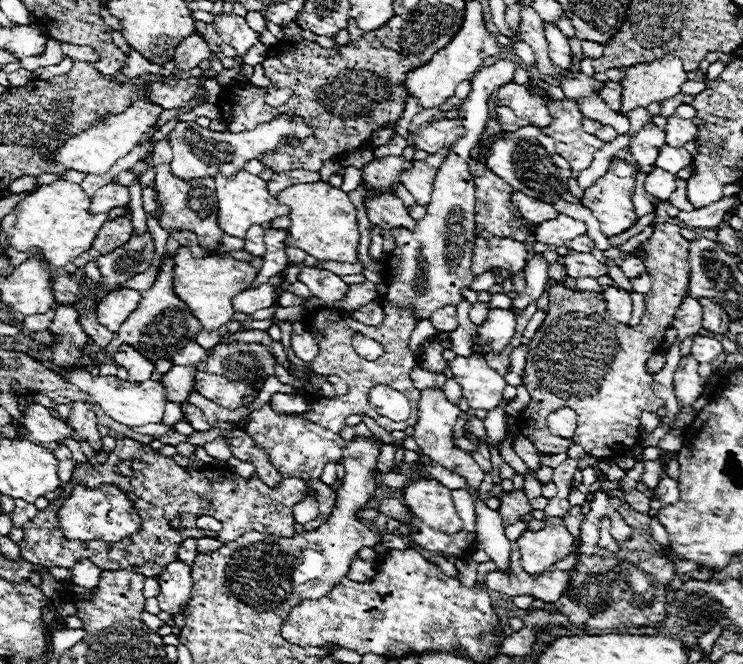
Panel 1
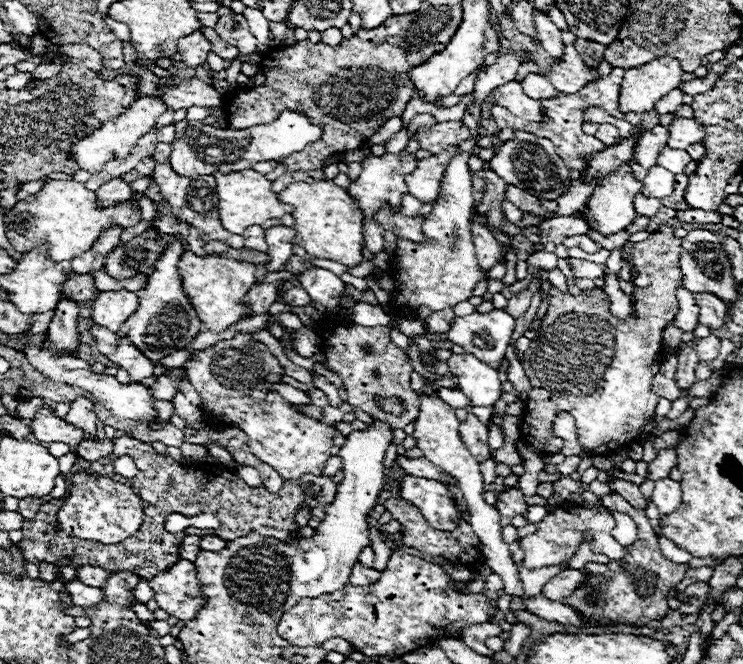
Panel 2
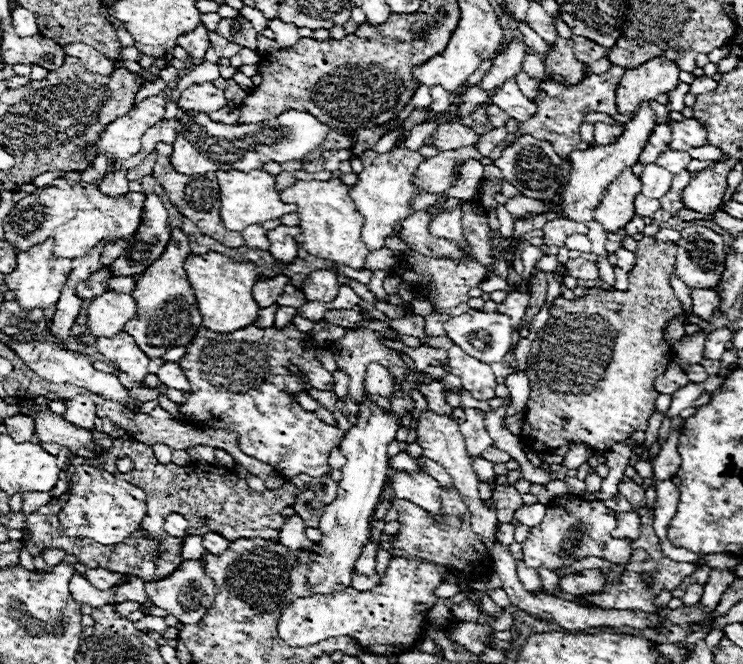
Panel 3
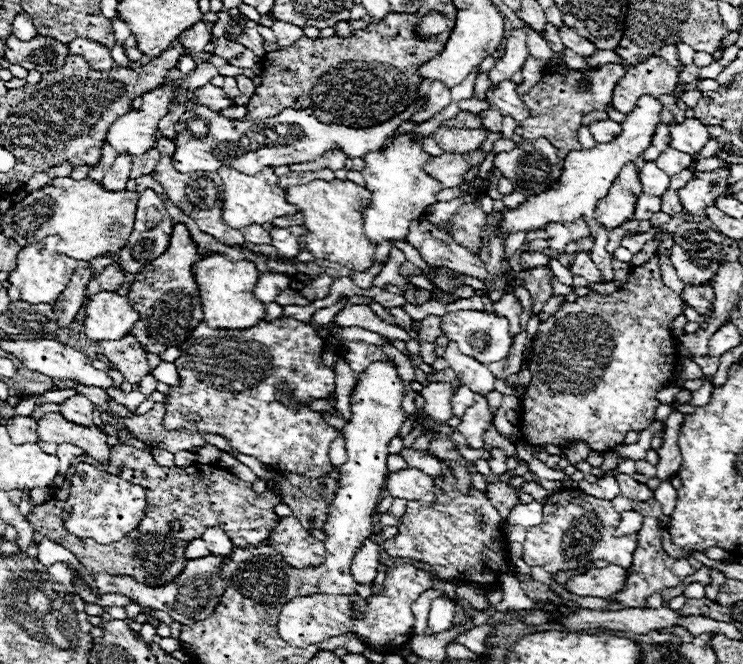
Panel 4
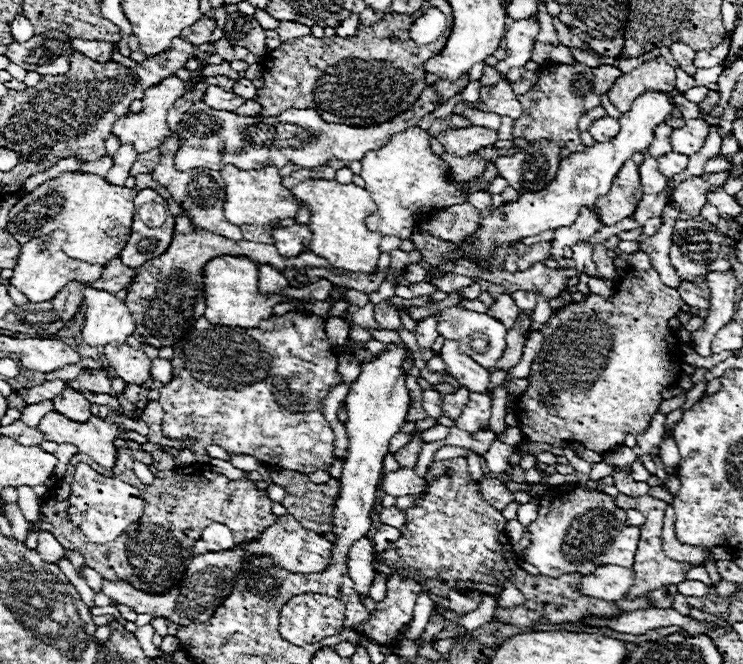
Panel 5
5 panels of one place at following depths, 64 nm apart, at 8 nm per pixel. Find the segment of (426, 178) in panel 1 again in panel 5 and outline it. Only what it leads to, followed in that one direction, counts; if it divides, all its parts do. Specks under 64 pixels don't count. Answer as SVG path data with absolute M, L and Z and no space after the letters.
M488 148L488 150L478 150L478 154L470 154L466 158L442 154L442 160L448 164L448 178L452 182L466 182L470 178L480 176L484 166L486 166L486 162L494 162L494 158L498 158L502 154L514 154L516 150L518 148L510 148L510 150Z

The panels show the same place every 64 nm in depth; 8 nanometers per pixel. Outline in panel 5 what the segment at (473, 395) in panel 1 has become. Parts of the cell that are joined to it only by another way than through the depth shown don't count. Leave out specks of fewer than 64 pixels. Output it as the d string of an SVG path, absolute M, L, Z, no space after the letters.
M446 340L440 352L442 360L446 362L446 370L468 390L472 392L486 392L490 388L490 372L472 360L466 354L458 352L458 342Z

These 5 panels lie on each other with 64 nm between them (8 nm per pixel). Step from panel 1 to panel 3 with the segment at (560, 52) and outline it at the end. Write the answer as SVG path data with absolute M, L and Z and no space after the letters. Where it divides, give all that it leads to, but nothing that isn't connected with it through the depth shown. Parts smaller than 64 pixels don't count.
M530 2L528 26L530 26L550 48L556 44L556 38L558 38L556 26L552 24L552 18L542 10L542 6L540 6L538 2Z

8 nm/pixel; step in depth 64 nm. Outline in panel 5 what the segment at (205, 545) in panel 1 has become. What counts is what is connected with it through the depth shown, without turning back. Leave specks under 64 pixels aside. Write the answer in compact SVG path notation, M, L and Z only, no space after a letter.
M218 524L218 526L208 526L204 532L202 532L202 540L208 544L208 550L232 550L236 544L232 540L232 534L226 526Z

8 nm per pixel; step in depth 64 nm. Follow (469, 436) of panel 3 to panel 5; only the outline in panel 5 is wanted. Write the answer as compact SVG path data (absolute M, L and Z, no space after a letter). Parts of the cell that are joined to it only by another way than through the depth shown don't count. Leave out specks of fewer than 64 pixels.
M470 394L470 402L462 410L462 416L456 420L456 428L476 434L482 426L488 424L492 414L492 398L490 394Z

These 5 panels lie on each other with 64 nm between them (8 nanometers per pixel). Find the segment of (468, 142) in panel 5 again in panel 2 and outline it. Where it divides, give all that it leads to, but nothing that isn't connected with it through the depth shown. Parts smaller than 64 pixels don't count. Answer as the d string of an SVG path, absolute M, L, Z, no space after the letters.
M438 122L434 126L418 128L416 138L420 146L432 154L448 150L450 146L458 146L458 142L468 138L468 130L462 122Z

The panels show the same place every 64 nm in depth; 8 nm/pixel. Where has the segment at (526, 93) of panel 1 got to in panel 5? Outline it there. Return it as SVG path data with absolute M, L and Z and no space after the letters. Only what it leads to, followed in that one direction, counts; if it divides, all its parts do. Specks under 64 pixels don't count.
M506 78L500 80L496 86L480 88L478 110L496 112L500 116L510 116L514 120L522 116L522 104L516 100L512 92L512 84Z

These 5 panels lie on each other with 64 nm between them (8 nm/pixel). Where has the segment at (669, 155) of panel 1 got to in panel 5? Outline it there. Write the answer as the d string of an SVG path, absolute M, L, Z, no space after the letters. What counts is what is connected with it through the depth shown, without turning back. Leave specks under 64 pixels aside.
M668 152L668 154L658 158L658 166L660 166L662 174L666 174L666 178L672 178L672 176L680 174L688 166L688 156L678 154L678 152Z

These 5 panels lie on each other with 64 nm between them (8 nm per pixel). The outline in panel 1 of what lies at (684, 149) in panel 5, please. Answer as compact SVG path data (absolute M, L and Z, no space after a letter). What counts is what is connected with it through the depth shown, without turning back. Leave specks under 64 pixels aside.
M680 116L666 118L664 132L666 132L666 144L670 146L684 146L686 142L696 138L696 126L692 124L692 120Z

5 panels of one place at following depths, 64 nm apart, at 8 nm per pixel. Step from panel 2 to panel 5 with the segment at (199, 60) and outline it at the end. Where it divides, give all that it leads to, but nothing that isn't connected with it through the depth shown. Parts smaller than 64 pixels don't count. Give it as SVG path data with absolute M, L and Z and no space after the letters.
M202 16L198 22L194 22L194 26L182 30L180 38L184 38L186 42L190 42L194 46L200 46L200 44L210 42L210 36L212 36L214 28L216 28L216 22L210 20L210 18L206 18L206 16Z

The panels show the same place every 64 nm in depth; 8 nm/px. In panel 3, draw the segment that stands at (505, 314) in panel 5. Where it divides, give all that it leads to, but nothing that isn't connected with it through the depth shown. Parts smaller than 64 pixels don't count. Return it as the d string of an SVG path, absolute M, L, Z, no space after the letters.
M516 290L516 292L506 296L506 302L500 304L498 310L502 310L504 314L510 314L510 318L514 318L514 322L518 324L524 318L524 314L526 314L528 302L530 302L530 292L528 290L524 290L524 292Z

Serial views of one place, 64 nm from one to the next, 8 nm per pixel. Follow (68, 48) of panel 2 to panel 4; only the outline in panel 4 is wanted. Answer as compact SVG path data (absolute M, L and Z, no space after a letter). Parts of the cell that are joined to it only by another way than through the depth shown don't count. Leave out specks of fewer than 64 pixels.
M76 38L74 42L68 44L68 50L70 50L70 54L82 56L90 64L90 68L94 68L94 70L108 72L114 66L114 60L110 58L110 52L106 48L102 48L100 44L96 44L96 42Z

